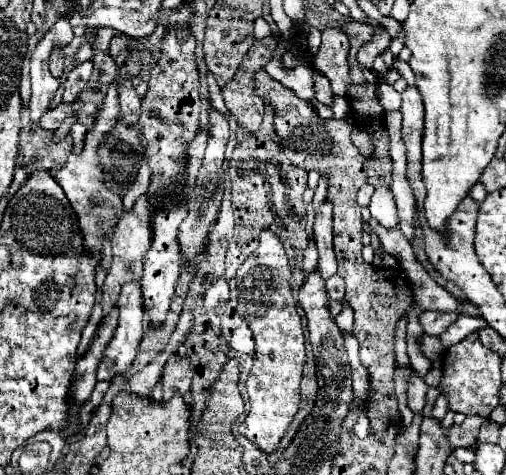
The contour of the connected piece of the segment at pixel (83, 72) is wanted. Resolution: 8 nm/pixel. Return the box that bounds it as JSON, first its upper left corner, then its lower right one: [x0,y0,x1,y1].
[63,60,93,105]

